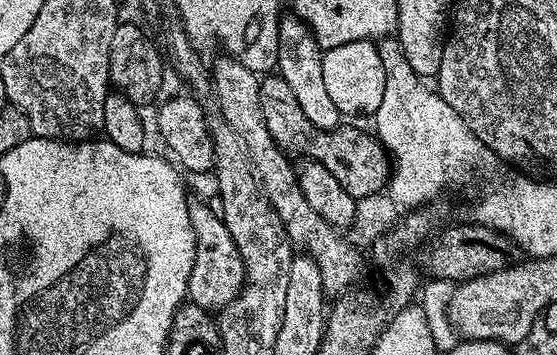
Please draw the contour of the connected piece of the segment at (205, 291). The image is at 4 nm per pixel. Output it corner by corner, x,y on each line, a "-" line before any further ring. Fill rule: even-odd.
193,199
188,209
190,224
194,226
196,257
194,270
190,272
187,299
216,314
230,302
234,302
234,298
238,298
238,294
244,289
244,259
242,254
238,254
238,246
234,246
234,238
230,238
230,230
226,230
215,207
207,208
202,201

